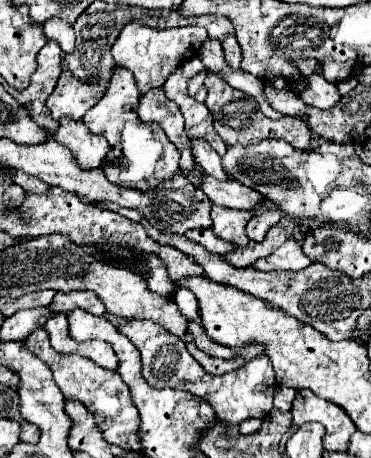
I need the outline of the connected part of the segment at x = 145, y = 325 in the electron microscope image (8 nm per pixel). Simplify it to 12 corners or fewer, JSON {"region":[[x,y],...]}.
{"region":[[149,320],[119,326],[153,388],[187,390],[225,424],[265,418],[277,390],[267,356],[213,376]]}

